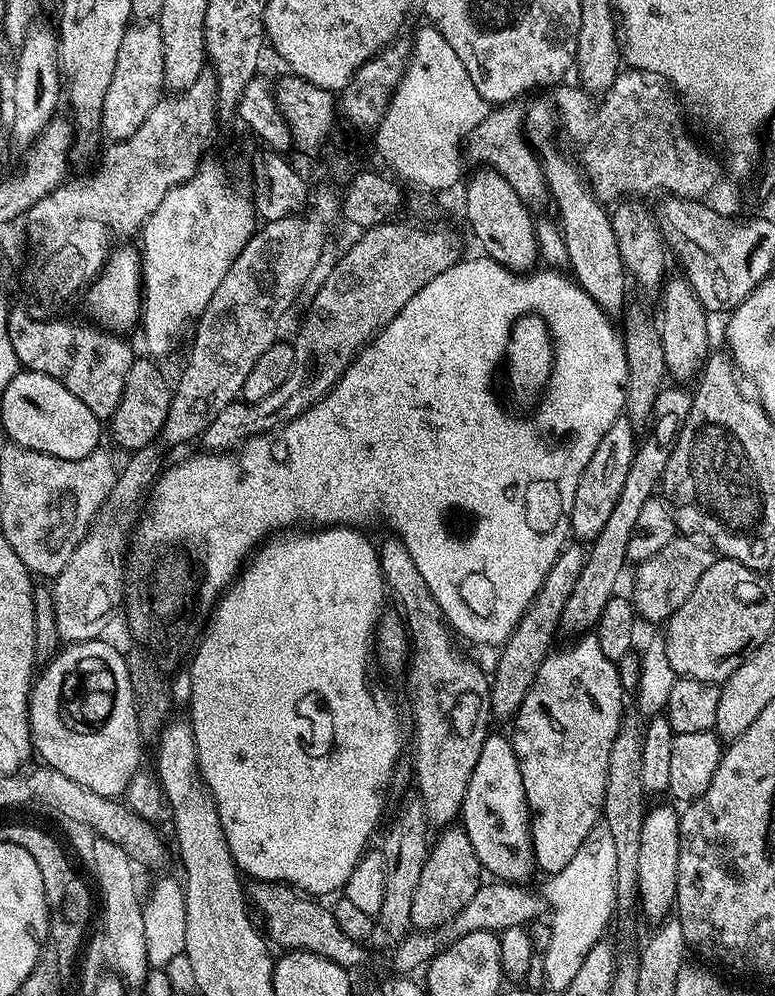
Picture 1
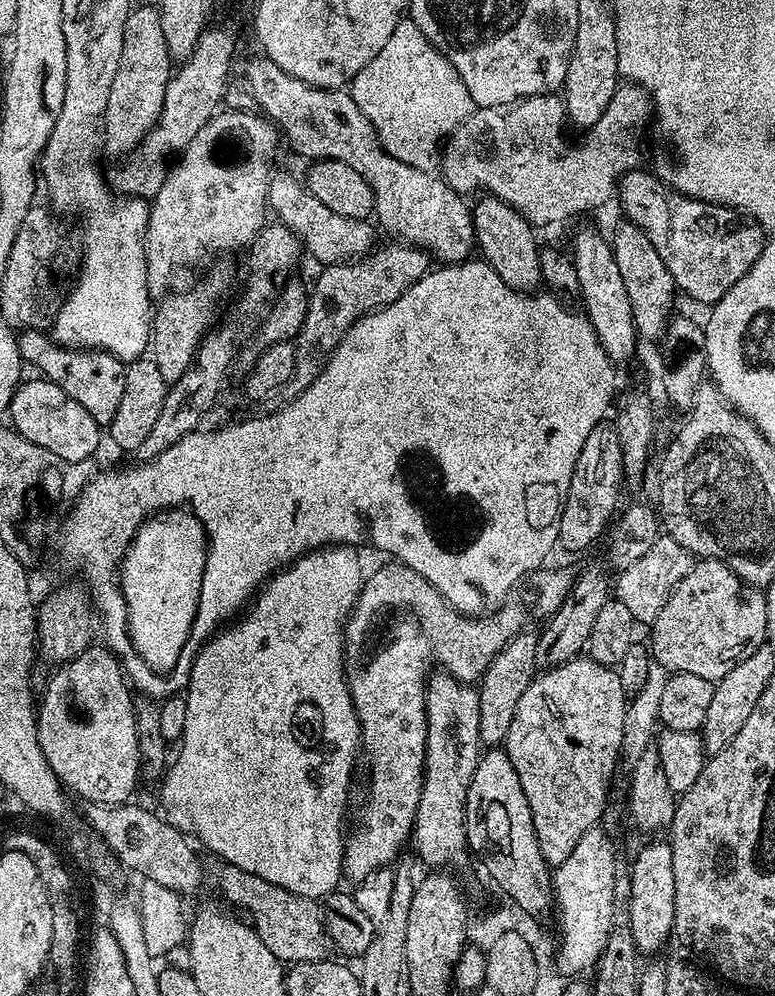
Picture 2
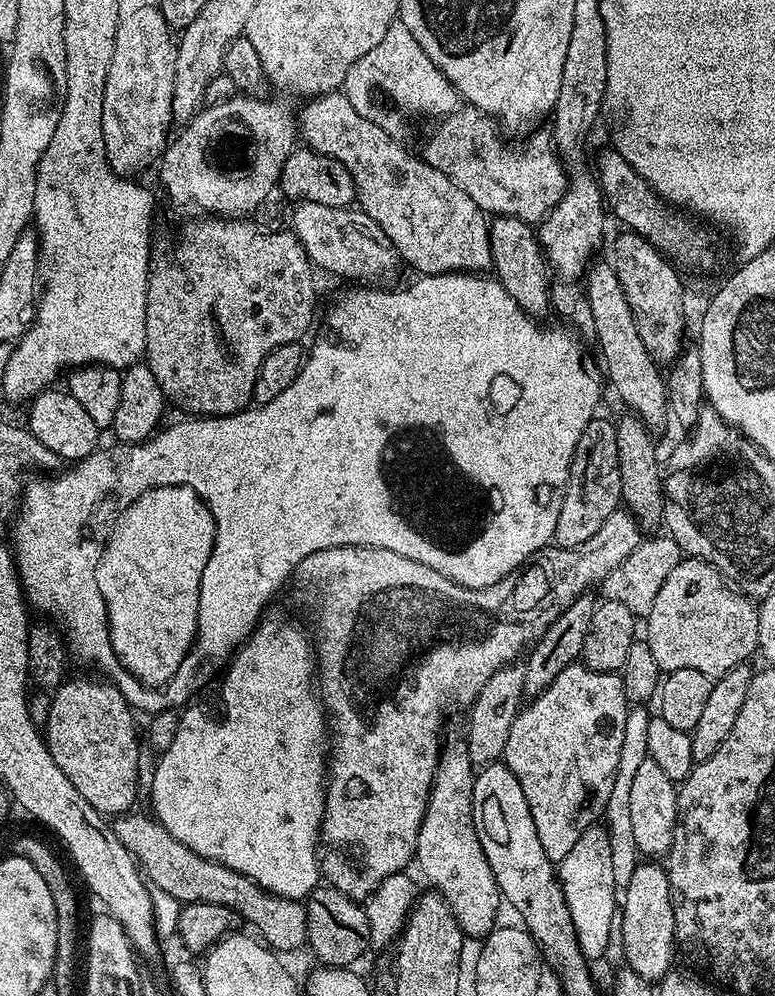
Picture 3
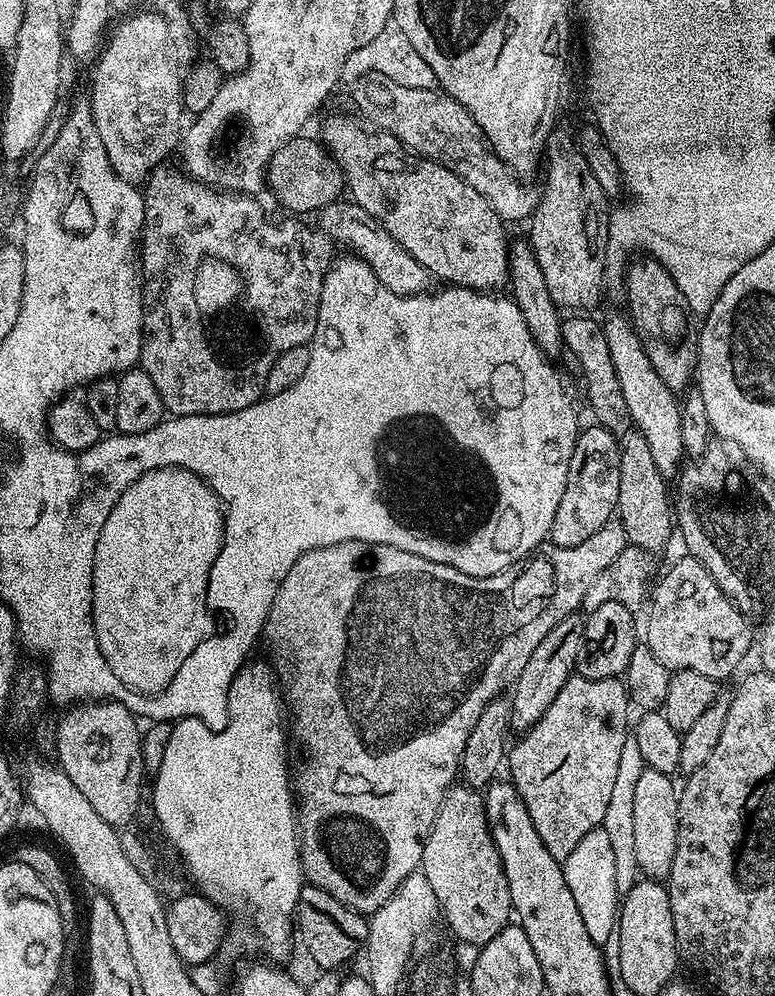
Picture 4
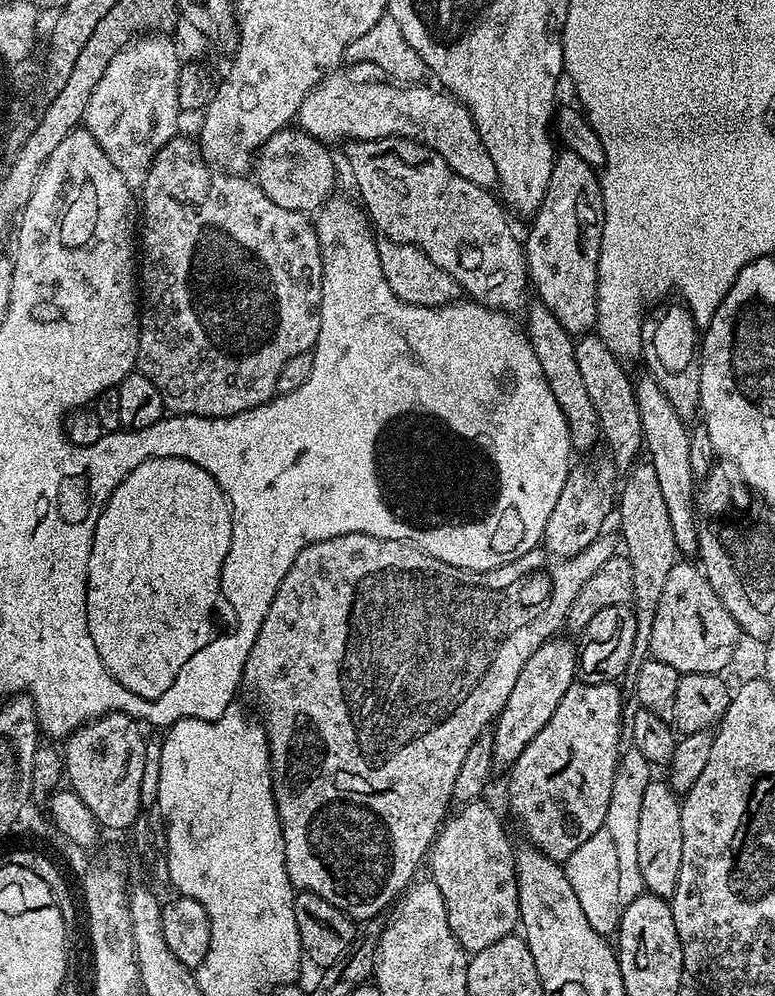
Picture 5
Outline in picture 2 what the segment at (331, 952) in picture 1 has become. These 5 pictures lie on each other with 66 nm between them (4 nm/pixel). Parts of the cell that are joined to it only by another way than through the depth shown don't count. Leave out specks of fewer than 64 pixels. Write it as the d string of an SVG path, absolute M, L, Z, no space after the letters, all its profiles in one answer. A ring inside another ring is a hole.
M221 863L219 867L212 872L213 886L220 891L220 896L226 903L245 912L243 915L255 928L258 938L266 942L274 958L288 966L329 959L333 946L324 929L324 910L313 897L294 894L274 882L266 882L266 878L258 878L258 874L250 874L250 870L242 870L233 864Z

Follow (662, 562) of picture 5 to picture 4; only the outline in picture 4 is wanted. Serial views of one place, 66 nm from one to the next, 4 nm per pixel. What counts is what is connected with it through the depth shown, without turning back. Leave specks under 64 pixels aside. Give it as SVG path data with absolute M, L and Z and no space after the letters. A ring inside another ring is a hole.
M635 430L623 437L620 446L616 511L631 547L655 554L662 551L668 539L674 536L674 500L670 495L669 481L658 470L658 466L654 466L654 457L650 455L650 446L646 446L646 438L642 438L642 434Z

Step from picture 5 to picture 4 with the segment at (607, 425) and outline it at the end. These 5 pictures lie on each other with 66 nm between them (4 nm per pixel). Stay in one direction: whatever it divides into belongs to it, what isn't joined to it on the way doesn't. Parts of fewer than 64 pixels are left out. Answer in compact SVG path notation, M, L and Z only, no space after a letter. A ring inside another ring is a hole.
M568 314L561 319L562 338L567 355L572 355L584 371L584 392L588 395L588 408L597 425L609 428L617 434L629 431L632 419L618 386L618 374L614 374L614 364L610 362L610 348L606 346L604 330L599 319L591 320L588 314Z

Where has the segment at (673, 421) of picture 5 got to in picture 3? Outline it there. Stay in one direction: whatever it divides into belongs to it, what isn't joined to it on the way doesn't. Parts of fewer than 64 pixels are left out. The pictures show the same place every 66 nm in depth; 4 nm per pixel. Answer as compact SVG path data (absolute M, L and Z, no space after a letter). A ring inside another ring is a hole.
M593 263L586 273L587 280L590 311L594 313L594 343L600 347L608 380L616 387L621 402L628 407L625 409L643 420L650 430L657 430L663 426L664 419L667 421L670 416L665 373L661 365L652 359L642 337L638 335L638 326L634 326L634 314L630 314L630 302L626 302L626 294L622 294L622 285L619 284L618 274L614 274L611 263Z

